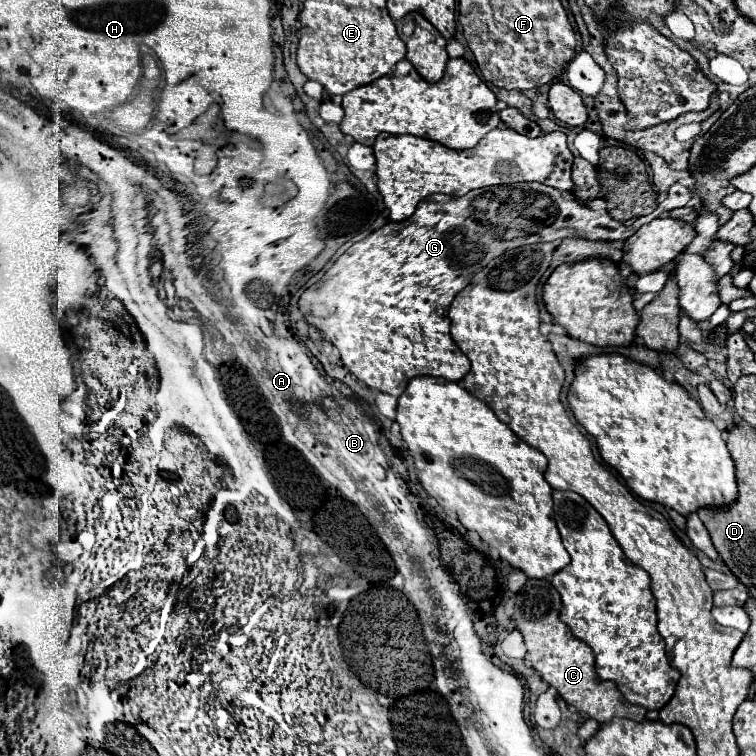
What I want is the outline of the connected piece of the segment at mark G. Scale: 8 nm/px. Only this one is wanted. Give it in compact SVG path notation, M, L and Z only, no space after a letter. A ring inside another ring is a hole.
M435 195L421 201L405 221L391 221L365 239L353 243L333 267L311 285L299 299L305 321L319 329L323 337L339 349L343 365L371 389L399 397L409 381L419 375L461 381L469 373L469 359L459 351L449 335L447 307L453 297L469 285L471 277L503 251L521 247L523 239L501 239L487 225L471 219L471 197Z

